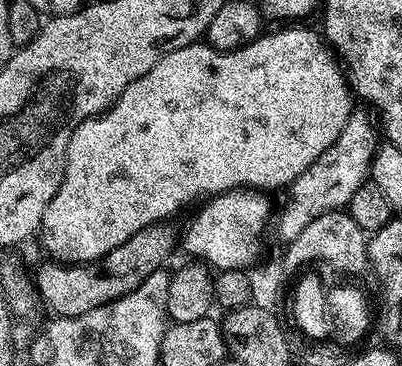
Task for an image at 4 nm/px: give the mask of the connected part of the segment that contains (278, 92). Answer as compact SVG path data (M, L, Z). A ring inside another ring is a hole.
M284 25L281 26L284 27L281 31L269 30L267 33L261 33L253 43L246 43L233 51L219 51L207 41L197 41L182 49L174 49L174 53L166 53L166 57L158 60L154 69L131 80L127 89L103 115L94 115L91 119L82 121L82 125L78 125L78 129L74 129L70 137L68 157L64 164L64 180L60 183L58 193L54 193L40 222L38 235L42 246L48 249L50 254L56 251L56 256L65 263L95 263L106 253L118 249L118 245L130 241L134 233L155 223L171 220L171 215L176 215L183 207L190 206L199 195L211 197L237 189L272 193L275 187L287 188L289 183L306 173L306 169L310 169L310 165L314 165L314 161L318 161L318 157L322 157L322 153L326 153L326 149L330 149L334 141L338 141L338 133L342 133L342 125L346 125L354 109L354 96L343 70L338 66L325 40L317 32L316 36L310 28L304 26L308 25Z

